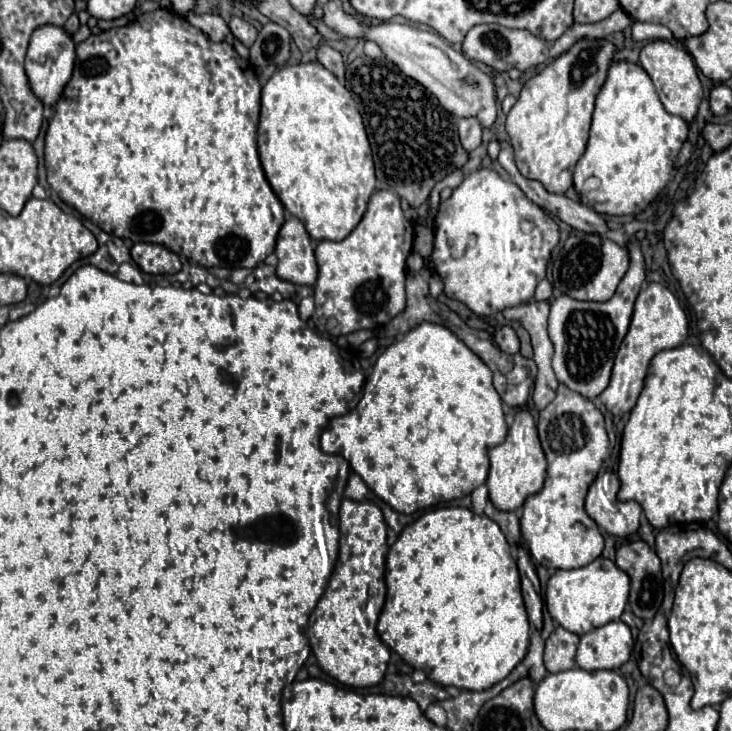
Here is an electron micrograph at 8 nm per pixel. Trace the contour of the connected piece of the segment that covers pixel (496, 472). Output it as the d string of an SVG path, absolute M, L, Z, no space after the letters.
M519 410L515 414L515 422L509 428L509 434L505 442L489 450L489 460L491 460L491 470L487 476L487 488L489 488L489 498L495 508L499 510L515 510L523 506L525 498L539 492L545 482L545 454L537 436L537 426L529 410Z

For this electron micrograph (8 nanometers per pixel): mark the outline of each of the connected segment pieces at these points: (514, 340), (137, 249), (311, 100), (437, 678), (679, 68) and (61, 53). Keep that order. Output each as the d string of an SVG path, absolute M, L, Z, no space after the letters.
M511 326L499 328L497 334L495 334L495 342L507 354L517 354L519 352L519 338L517 338L517 334Z
M139 242L131 248L131 256L145 274L177 274L181 270L179 256L161 244Z
M307 62L307 64L295 64L295 66L283 66L279 68L269 82L263 86L263 94L261 94L261 118L259 118L259 128L257 128L257 144L259 144L259 158L261 158L261 166L265 170L265 176L273 188L273 192L279 196L279 200L283 202L283 206L297 216L309 236L313 240L343 240L363 218L365 210L367 210L367 202L371 198L371 194L375 192L375 166L373 166L373 156L371 156L371 146L369 146L369 138L363 126L363 118L359 114L359 108L351 96L351 92L335 78L333 72L329 72L327 68L323 68L319 62Z
M445 506L445 508L435 508L425 512L421 518L417 518L413 524L405 526L403 532L399 534L397 542L389 548L387 554L387 564L385 564L385 584L387 584L387 600L385 606L379 614L379 624L377 632L381 640L397 652L409 666L419 668L427 674L429 680L441 684L441 686L455 686L463 690L473 690L481 692L503 680L527 654L529 648L529 620L527 620L527 610L523 608L523 596L521 596L521 582L519 582L519 570L513 558L513 550L507 544L501 528L487 516L477 516L475 512L459 506Z
M653 40L653 42L647 42L643 46L643 50L639 54L639 64L651 76L665 110L691 122L697 116L697 108L701 104L701 98L703 98L703 88L701 88L693 58L677 44L671 44L667 40Z
M43 24L43 28L37 28L31 34L27 60L25 60L25 72L27 72L27 78L29 78L31 90L37 94L37 98L43 104L53 106L57 102L65 84L71 78L73 64L75 64L75 42L65 28L55 26L55 24Z

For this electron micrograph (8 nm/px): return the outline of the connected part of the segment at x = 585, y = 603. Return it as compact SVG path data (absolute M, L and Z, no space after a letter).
M599 556L595 562L575 568L575 570L557 570L545 590L545 604L551 618L569 632L579 636L607 624L607 620L617 620L623 614L629 596L629 576L619 570L611 560Z

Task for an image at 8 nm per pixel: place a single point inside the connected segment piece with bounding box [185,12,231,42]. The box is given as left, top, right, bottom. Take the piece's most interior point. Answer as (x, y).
(215, 27)

